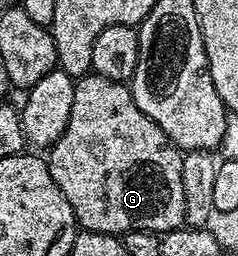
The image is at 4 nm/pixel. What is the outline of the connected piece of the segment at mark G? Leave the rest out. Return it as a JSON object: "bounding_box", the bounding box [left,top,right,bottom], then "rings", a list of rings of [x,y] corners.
{"bounding_box":[46,73,186,237],"rings":[[[95,73],[76,79],[74,105],[70,105],[70,121],[66,133],[58,137],[46,155],[54,185],[62,189],[62,197],[70,201],[77,224],[85,231],[97,231],[123,237],[128,231],[177,231],[185,226],[186,193],[182,193],[182,161],[180,148],[172,144],[162,129],[138,105],[134,105],[128,83],[110,81]]]}

